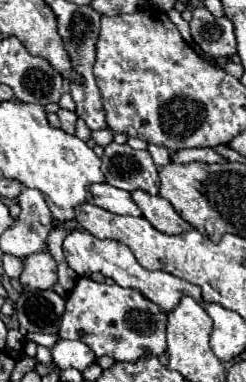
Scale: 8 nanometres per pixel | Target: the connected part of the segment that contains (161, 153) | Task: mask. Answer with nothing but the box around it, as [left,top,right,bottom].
[148,144,170,166]

